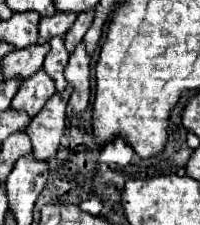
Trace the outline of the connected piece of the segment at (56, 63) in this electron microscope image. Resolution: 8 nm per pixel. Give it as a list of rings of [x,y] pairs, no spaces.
[[[53,37],[49,43],[51,43],[51,51],[49,51],[47,57],[45,57],[43,69],[45,69],[45,73],[47,73],[51,79],[55,79],[57,91],[63,91],[65,85],[67,85],[63,71],[65,71],[69,53],[67,53],[67,49],[65,49],[63,37]]]

